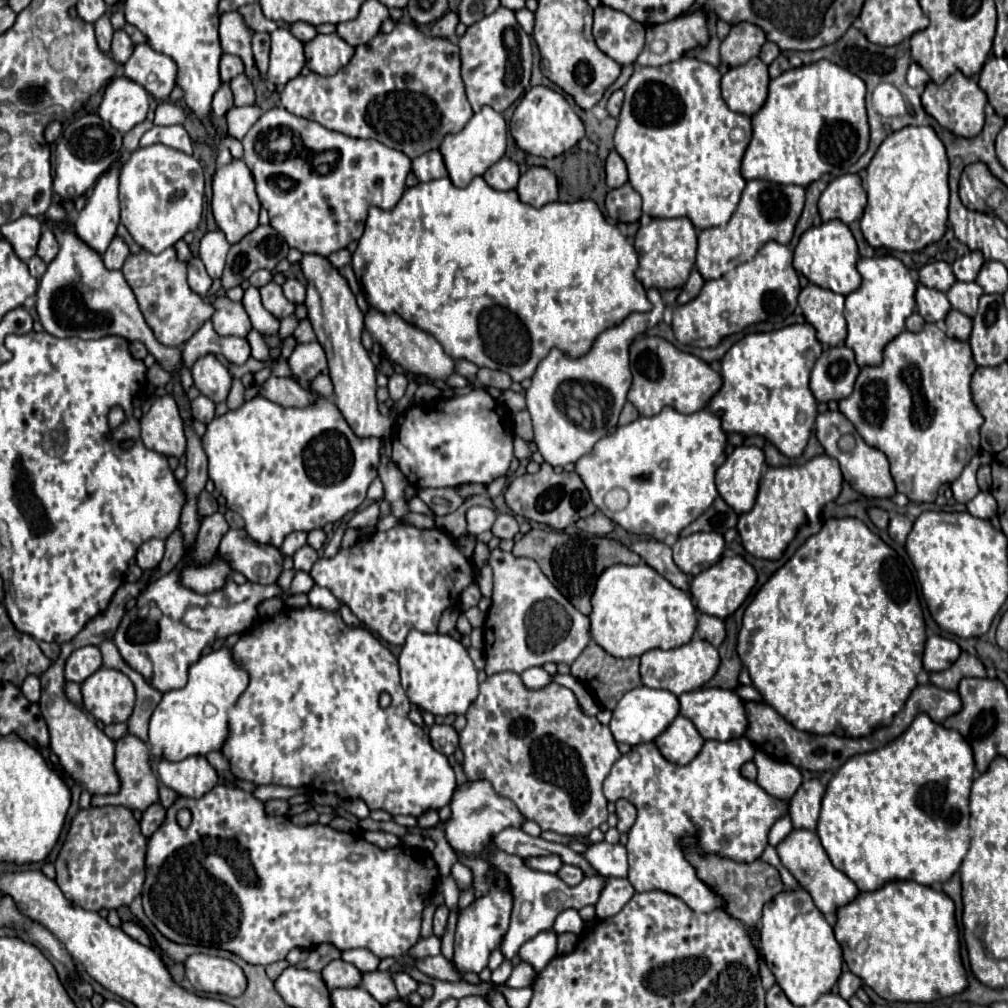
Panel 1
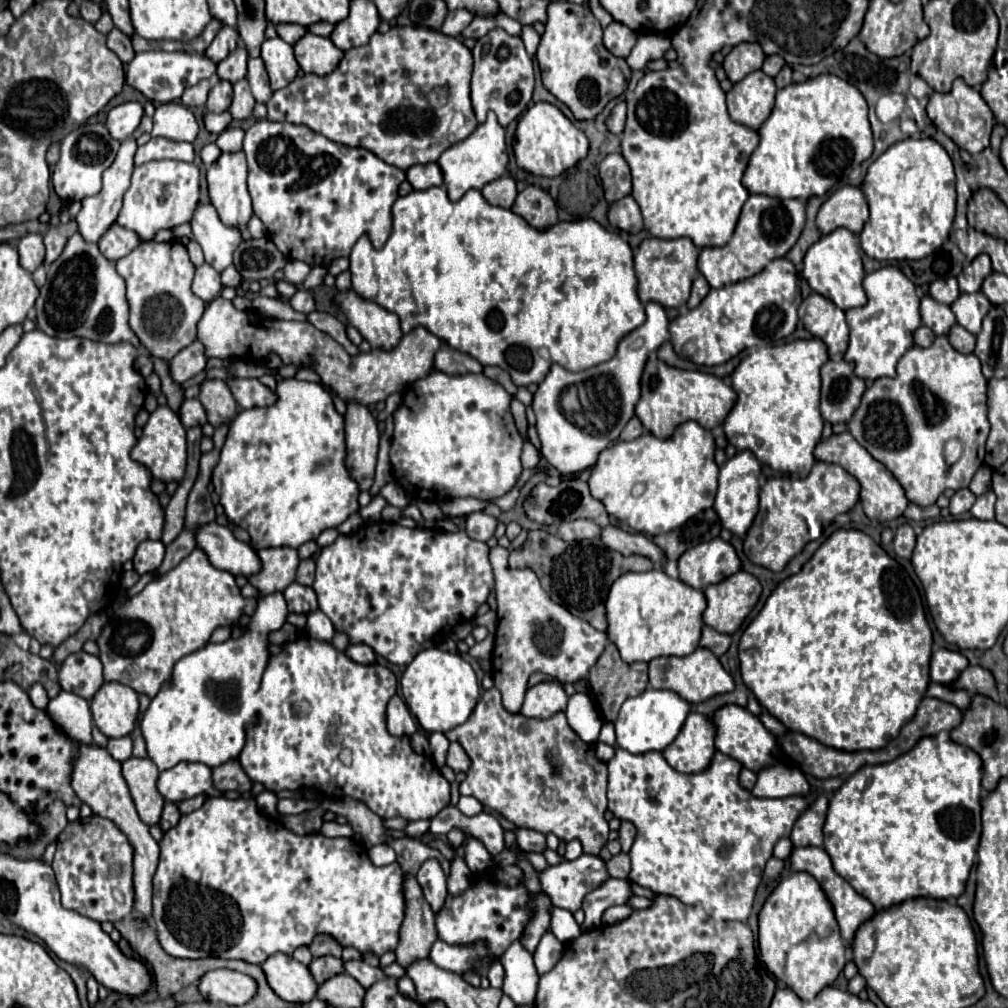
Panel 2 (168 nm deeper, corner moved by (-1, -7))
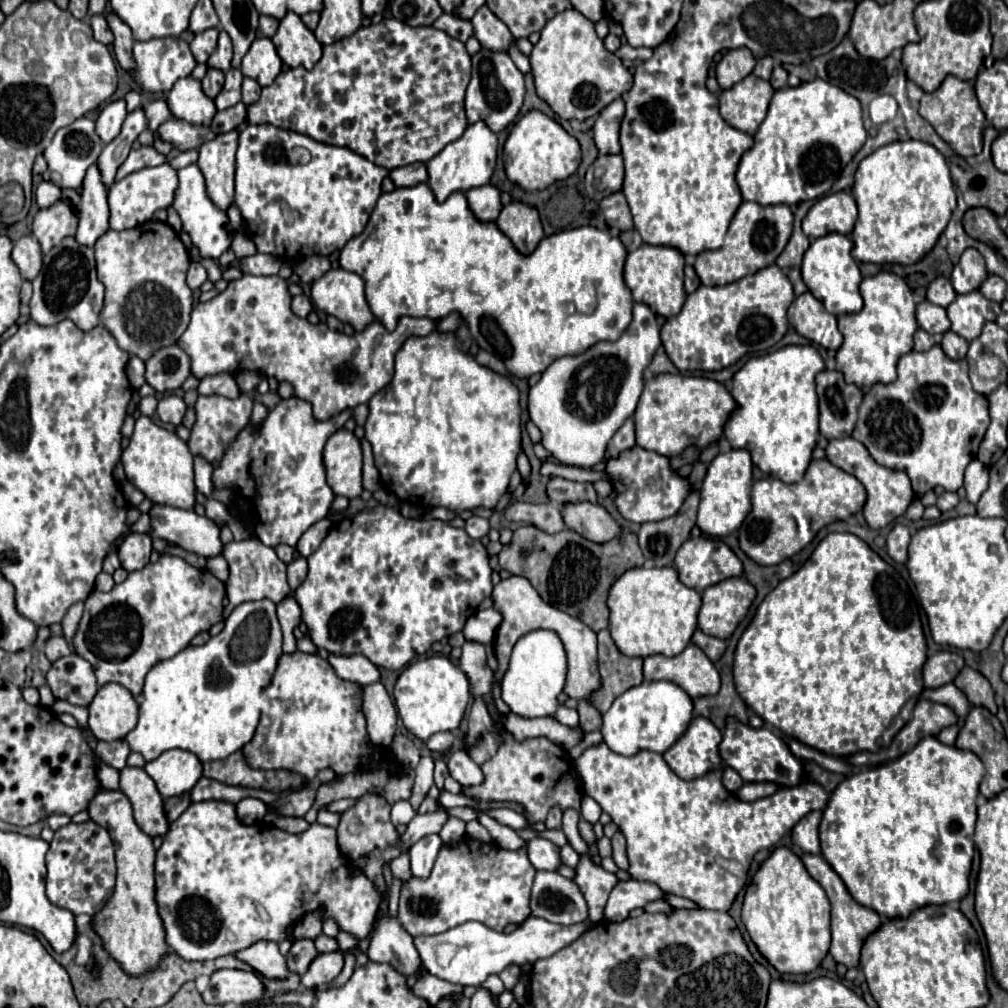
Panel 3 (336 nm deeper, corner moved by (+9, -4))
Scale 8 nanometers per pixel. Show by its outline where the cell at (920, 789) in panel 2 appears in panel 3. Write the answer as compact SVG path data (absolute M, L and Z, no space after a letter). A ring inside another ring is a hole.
M928 736L920 740L910 752L902 754L900 758L876 766L876 768L862 768L856 774L846 776L836 790L832 792L826 808L822 810L822 822L820 822L820 846L822 846L822 856L826 862L834 868L834 872L842 878L846 884L848 892L858 904L864 904L866 908L872 908L884 918L898 918L898 916L908 916L912 910L922 908L926 904L946 904L946 902L958 902L968 894L968 874L972 868L972 858L974 858L974 824L976 824L976 796L978 796L978 784L984 776L984 764L980 758L970 752L970 750L960 750L956 746L946 746L938 742L934 736Z

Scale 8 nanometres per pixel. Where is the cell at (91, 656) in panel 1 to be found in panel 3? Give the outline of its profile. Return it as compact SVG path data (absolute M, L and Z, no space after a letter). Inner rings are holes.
M78 654L58 658L48 670L48 686L58 700L88 706L96 696L98 684L88 660Z

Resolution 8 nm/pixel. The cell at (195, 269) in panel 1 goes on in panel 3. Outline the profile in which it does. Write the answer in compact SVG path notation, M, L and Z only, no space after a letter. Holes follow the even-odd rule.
M192 260L192 262L190 262L190 270L188 270L186 284L188 284L192 290L198 290L206 280L208 280L208 272L206 272L206 268L204 268L200 262Z

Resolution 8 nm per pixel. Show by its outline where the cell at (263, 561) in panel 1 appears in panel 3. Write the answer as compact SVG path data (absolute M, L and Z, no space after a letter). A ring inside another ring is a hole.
M154 504L152 516L152 538L164 538L186 552L214 558L222 554L224 544L220 540L220 526L208 516L200 516L194 510L160 506Z

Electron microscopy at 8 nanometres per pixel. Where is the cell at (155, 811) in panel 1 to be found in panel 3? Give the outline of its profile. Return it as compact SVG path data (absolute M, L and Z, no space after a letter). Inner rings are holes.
M188 794L168 798L168 800L164 802L164 810L166 810L166 818L168 818L168 822L176 820L188 806L190 806L190 796L188 796Z

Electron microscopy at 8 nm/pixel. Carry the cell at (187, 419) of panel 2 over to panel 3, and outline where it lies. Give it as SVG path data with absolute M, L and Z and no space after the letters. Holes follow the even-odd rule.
M164 396L156 408L158 418L164 424L172 424L172 426L178 426L182 422L184 412L186 412L186 404L180 396Z

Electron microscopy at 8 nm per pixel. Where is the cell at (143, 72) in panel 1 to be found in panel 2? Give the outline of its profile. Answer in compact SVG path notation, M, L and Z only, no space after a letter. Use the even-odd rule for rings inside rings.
M144 51L144 53L136 53L134 59L130 61L126 71L126 81L152 103L170 103L170 101L178 101L188 87L196 85L202 79L208 79L214 71L216 65L206 55L200 53Z

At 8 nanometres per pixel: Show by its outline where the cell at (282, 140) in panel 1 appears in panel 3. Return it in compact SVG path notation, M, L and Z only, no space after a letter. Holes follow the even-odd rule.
M248 124L238 138L236 154L236 198L234 204L240 208L248 236L254 240L258 252L274 254L282 260L302 260L306 256L330 256L344 248L344 244L364 232L376 200L382 194L382 180L388 176L386 168L376 166L368 158L352 152L350 148L330 146L312 140L306 134L294 130L282 130L272 124ZM296 146L310 150L312 160L308 164L294 164L288 152Z

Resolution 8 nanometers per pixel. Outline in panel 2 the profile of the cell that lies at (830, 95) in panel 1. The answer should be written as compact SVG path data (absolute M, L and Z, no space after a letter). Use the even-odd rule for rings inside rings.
M818 75L804 83L792 83L780 89L776 93L776 105L766 123L758 129L758 135L760 145L750 157L742 183L750 193L770 195L776 199L810 199L814 195L826 195L834 185L848 177L854 167L866 161L874 149L864 95L836 75Z

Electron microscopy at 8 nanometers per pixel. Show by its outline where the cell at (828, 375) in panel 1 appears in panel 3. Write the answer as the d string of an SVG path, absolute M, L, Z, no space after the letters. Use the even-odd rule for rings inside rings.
M824 370L816 376L820 404L820 434L828 440L850 436L856 424L862 390L848 384L838 370Z

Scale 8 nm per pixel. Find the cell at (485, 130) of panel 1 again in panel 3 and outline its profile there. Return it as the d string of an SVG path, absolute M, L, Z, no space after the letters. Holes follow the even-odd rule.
M476 122L466 128L466 132L450 142L440 154L428 160L428 186L432 188L438 202L444 202L452 192L466 192L476 186L484 186L490 182L490 176L496 166L496 152L498 152L498 138L496 134L484 124Z

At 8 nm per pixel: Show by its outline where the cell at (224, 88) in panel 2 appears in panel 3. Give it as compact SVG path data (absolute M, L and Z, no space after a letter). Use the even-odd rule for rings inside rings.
M208 68L204 80L202 80L202 90L208 98L216 98L218 92L222 90L224 86L224 72L220 70L214 70L214 68Z

